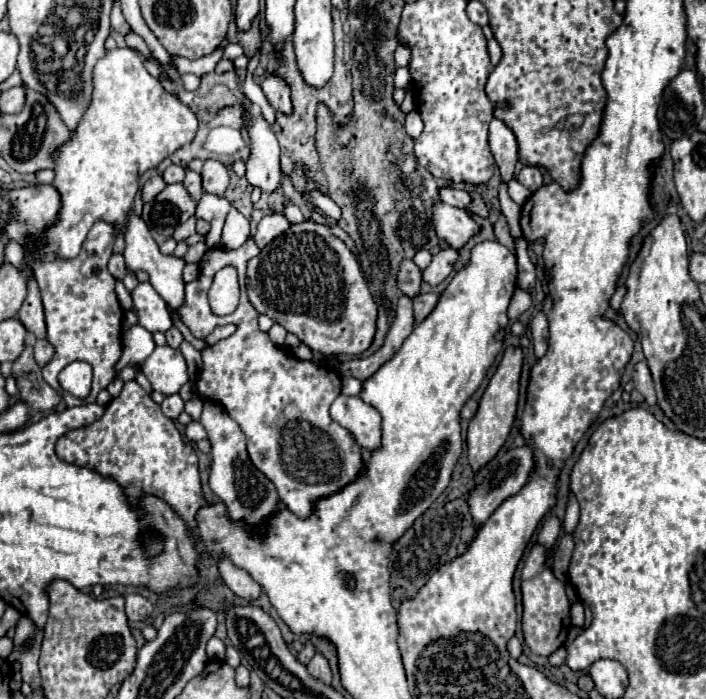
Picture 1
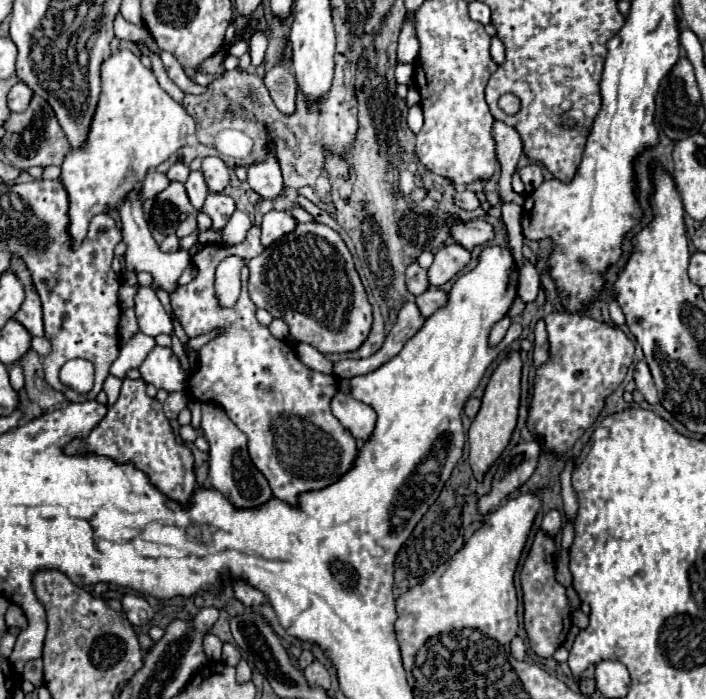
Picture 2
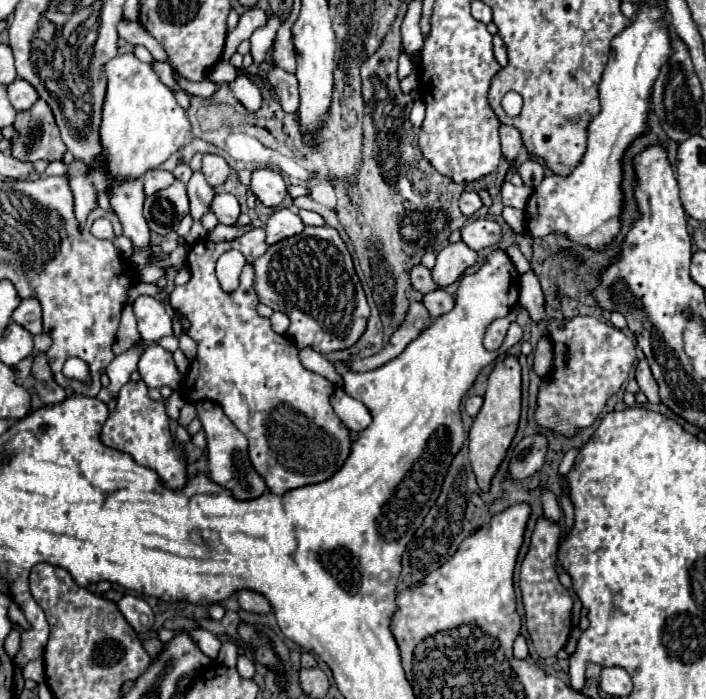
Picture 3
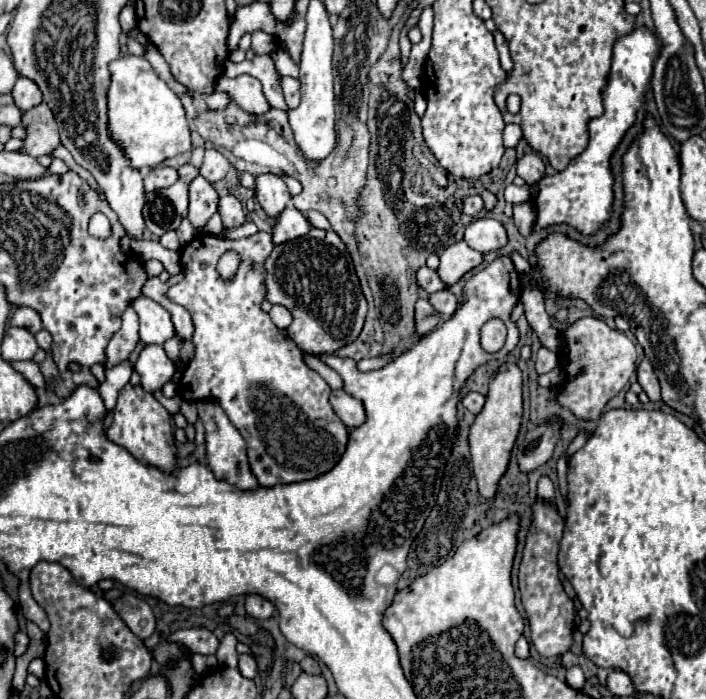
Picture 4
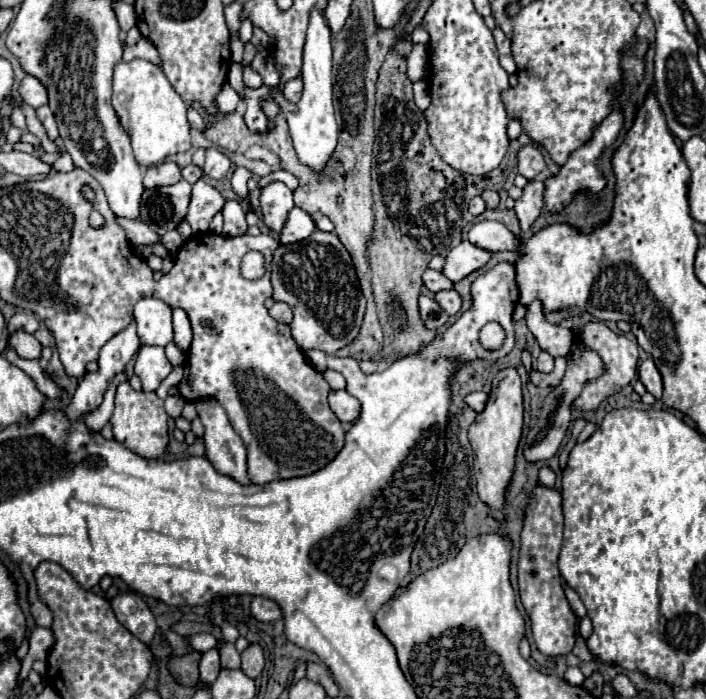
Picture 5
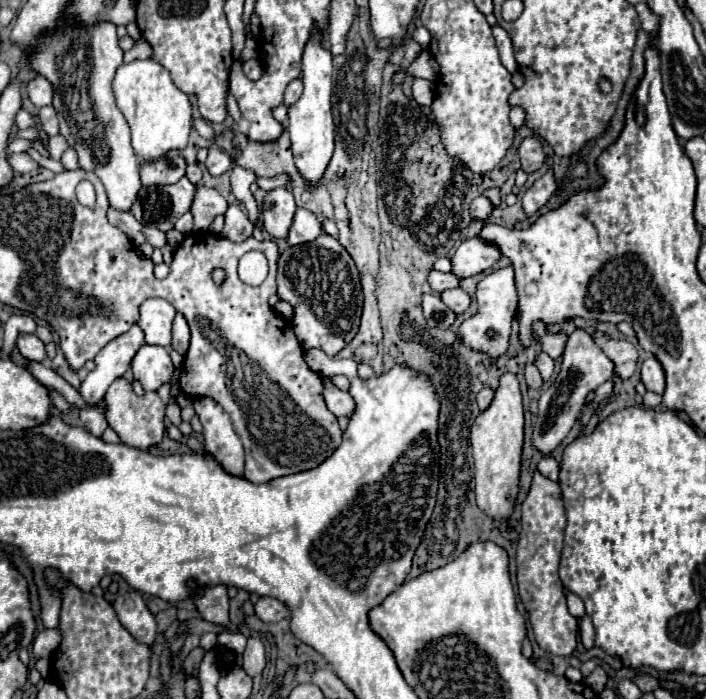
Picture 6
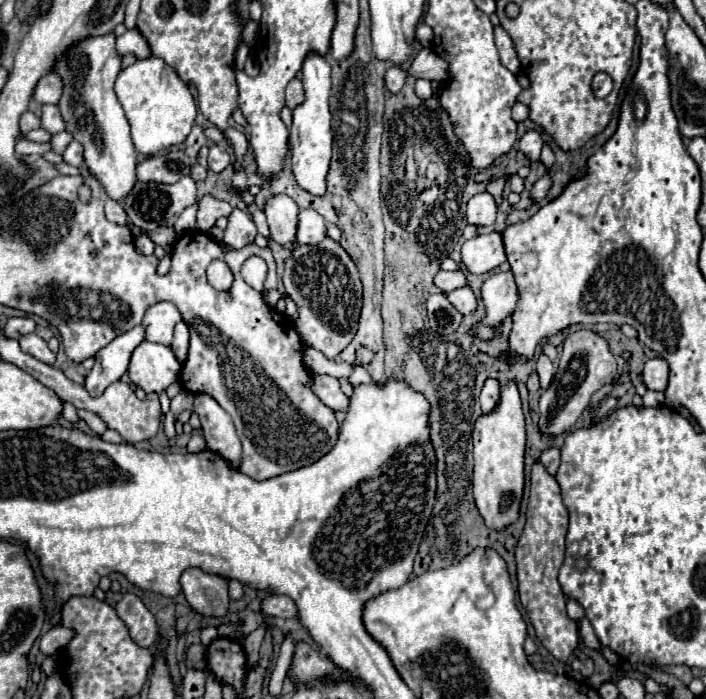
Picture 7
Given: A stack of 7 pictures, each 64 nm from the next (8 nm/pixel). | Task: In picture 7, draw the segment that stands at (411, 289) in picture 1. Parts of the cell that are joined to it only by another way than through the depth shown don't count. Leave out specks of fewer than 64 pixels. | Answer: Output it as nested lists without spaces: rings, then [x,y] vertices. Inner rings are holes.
[[[440,270],[436,274],[436,286],[442,290],[442,292],[452,292],[456,288],[462,288],[462,286],[468,286],[466,282],[466,274],[462,270],[456,270],[456,272],[444,272]]]

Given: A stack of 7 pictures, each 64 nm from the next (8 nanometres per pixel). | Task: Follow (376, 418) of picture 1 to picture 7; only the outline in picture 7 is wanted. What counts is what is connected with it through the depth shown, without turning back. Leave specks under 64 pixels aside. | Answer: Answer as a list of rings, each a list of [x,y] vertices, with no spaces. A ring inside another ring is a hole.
[[[310,372],[308,376],[308,386],[312,388],[312,392],[332,410],[346,410],[348,408],[348,398],[344,396],[344,392],[340,390],[340,380],[334,376],[322,376],[322,374],[314,374]]]

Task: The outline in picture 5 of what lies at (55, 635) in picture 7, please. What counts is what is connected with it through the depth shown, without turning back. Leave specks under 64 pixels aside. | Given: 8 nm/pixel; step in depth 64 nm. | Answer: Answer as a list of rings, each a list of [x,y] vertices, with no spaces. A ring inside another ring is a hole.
[[[34,628],[32,634],[30,634],[30,650],[26,654],[26,658],[22,660],[22,670],[20,670],[20,682],[28,676],[32,664],[36,660],[46,660],[48,658],[48,652],[50,648],[54,646],[54,634],[52,630],[46,630],[46,628]]]

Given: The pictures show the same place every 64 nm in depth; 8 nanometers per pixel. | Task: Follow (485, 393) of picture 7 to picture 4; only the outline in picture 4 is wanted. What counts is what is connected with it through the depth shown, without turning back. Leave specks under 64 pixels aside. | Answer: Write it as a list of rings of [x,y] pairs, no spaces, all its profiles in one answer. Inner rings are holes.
[[[468,392],[464,398],[462,398],[462,404],[472,412],[472,414],[478,414],[484,406],[484,396],[480,392]]]

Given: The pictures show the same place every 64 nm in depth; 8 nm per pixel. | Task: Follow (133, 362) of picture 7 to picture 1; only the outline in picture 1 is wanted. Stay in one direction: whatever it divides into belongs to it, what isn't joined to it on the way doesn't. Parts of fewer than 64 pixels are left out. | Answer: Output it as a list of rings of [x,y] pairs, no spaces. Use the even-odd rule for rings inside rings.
[[[156,346],[140,370],[150,380],[152,388],[166,396],[180,392],[180,388],[190,382],[184,356],[180,350],[174,350],[170,346]]]

